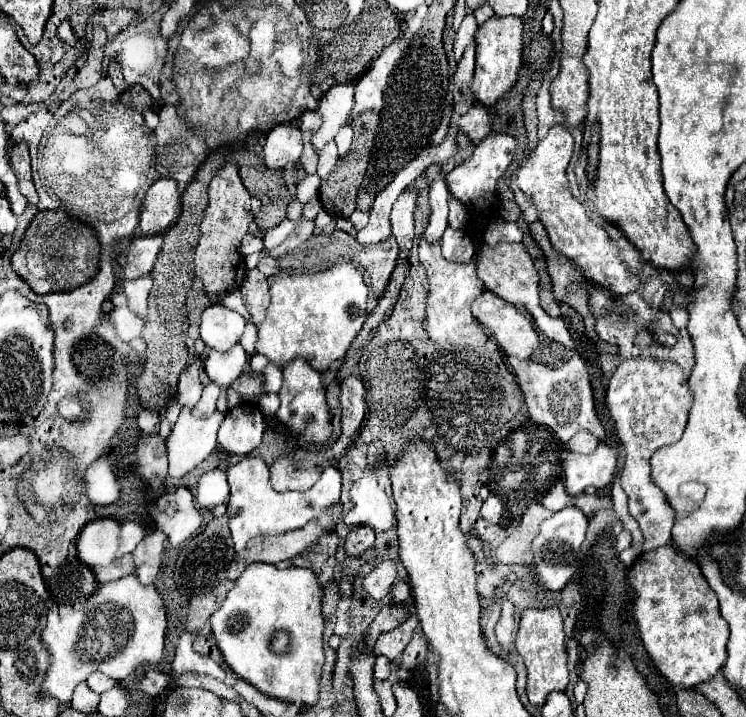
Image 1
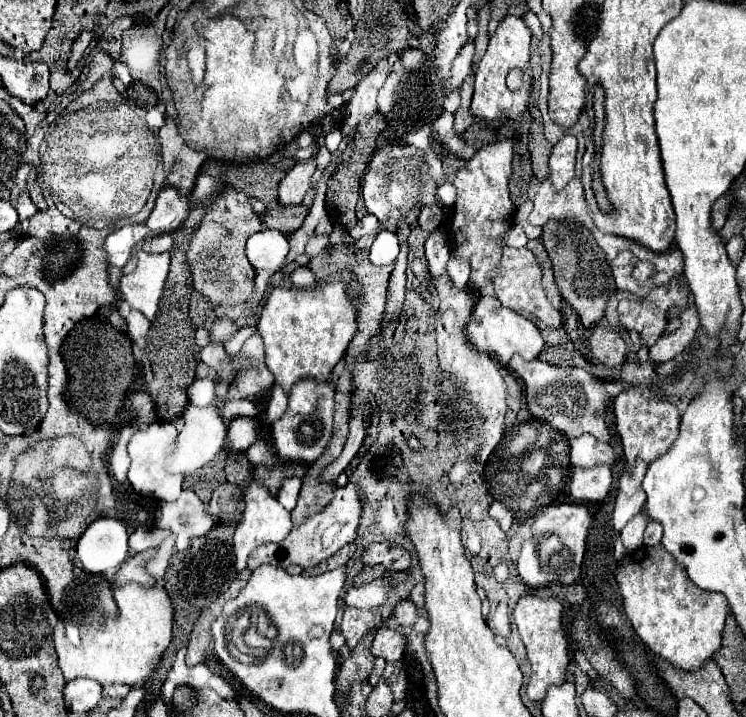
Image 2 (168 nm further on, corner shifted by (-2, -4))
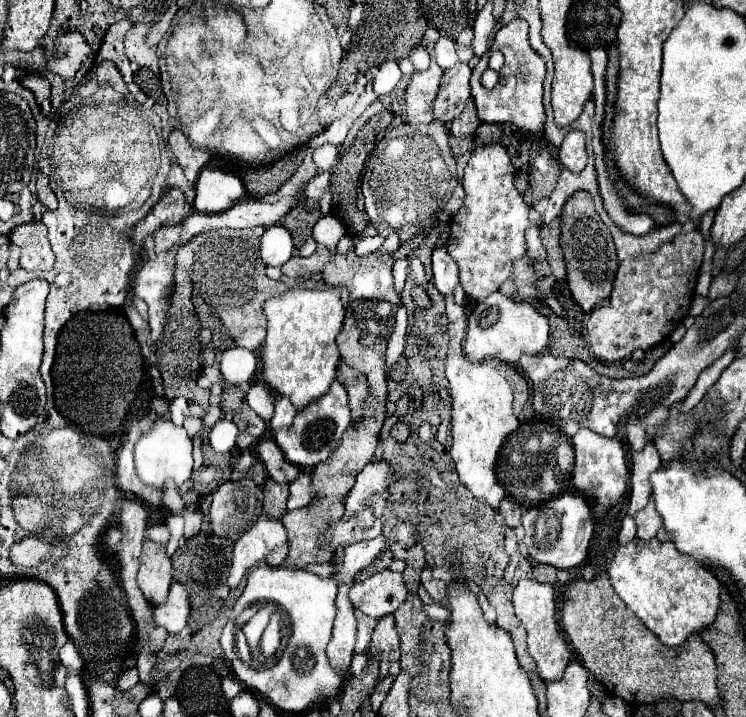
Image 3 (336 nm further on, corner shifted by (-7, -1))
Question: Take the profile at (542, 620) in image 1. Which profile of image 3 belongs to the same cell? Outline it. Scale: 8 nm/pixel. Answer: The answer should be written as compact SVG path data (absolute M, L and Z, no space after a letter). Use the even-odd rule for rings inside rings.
M519 580L515 592L513 592L513 606L515 614L521 620L521 624L527 630L527 646L529 654L533 656L537 664L537 672L545 682L561 680L569 660L571 660L571 650L563 638L561 626L557 622L557 612L555 612L555 590L551 584L541 584L537 580Z

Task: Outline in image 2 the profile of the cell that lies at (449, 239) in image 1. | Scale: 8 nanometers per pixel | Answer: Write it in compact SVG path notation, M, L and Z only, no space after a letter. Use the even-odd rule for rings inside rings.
M452 255L448 265L446 265L446 271L448 271L454 287L466 287L468 285L468 279L470 279L470 265L468 263L462 263L460 259L454 259L454 255Z

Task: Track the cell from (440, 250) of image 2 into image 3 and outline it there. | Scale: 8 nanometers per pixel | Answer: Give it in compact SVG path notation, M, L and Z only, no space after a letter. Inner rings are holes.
M443 246L433 250L433 284L443 296L453 294L459 284L459 268Z

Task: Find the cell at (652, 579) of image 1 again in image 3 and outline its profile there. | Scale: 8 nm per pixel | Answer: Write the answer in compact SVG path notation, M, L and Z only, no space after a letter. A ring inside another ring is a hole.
M635 538L629 544L619 546L613 560L609 562L607 574L613 590L627 604L627 608L667 646L683 644L691 634L699 634L715 620L719 608L719 580L711 572L707 572L707 568L703 568L697 560L679 554L673 542L659 542L657 538Z

